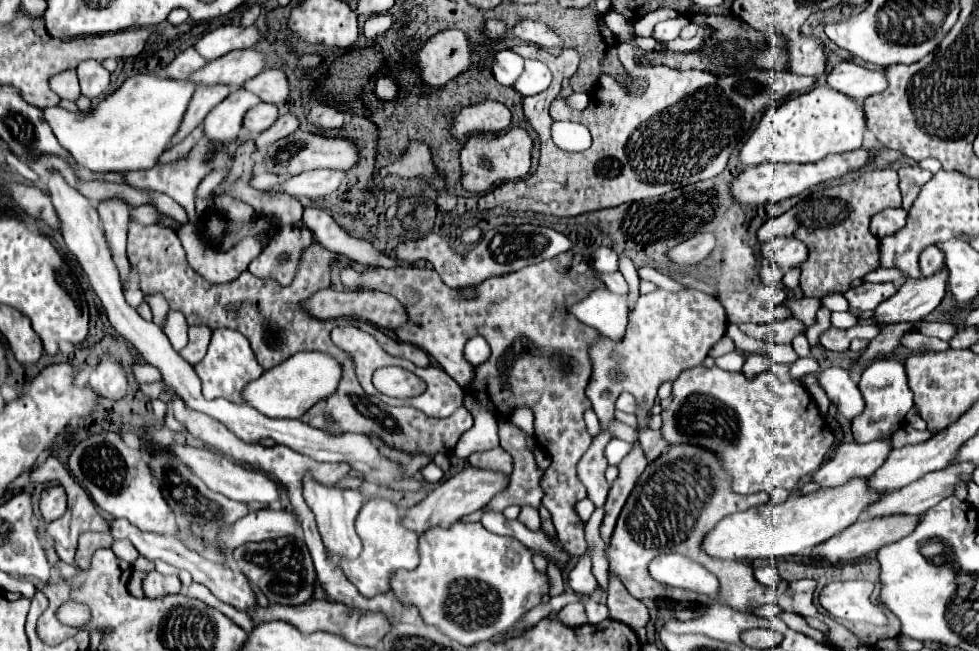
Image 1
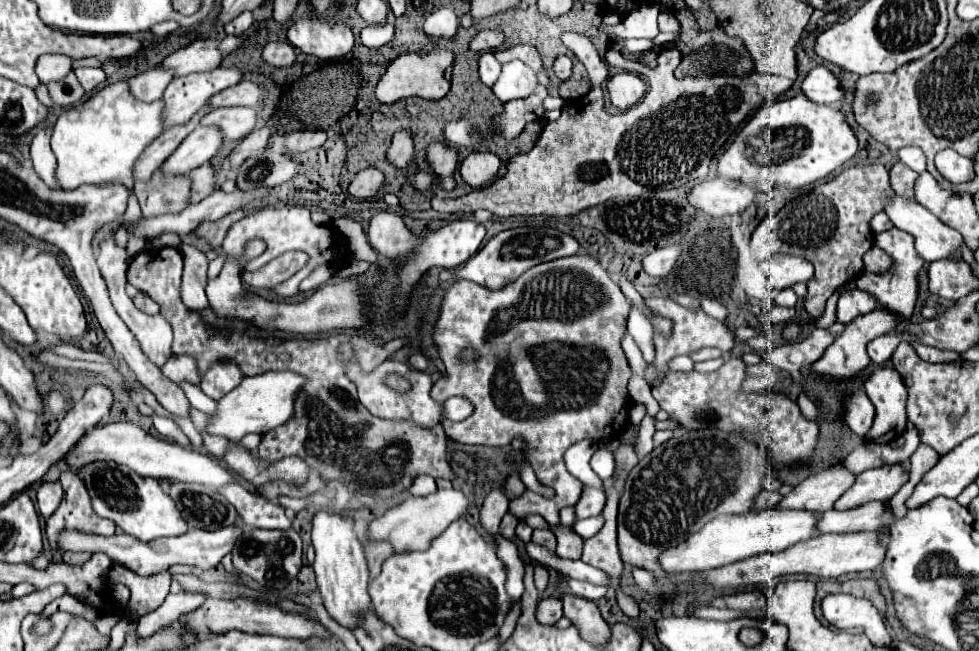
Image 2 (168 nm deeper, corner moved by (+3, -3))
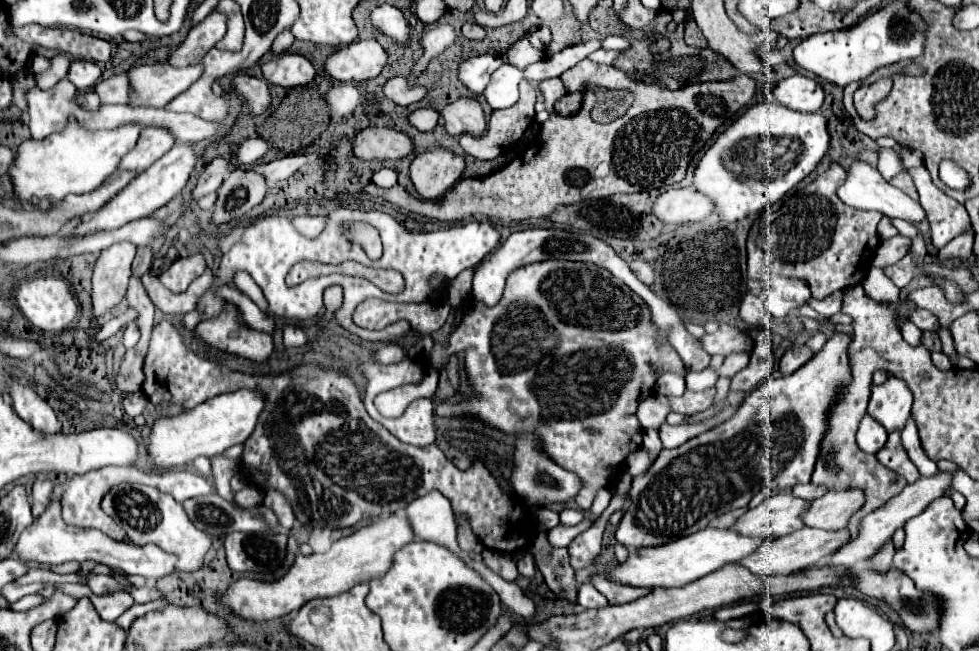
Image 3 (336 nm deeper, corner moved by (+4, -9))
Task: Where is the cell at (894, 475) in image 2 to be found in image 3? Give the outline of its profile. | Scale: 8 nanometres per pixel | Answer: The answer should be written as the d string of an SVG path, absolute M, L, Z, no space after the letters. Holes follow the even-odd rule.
M827 491L823 497L809 503L801 515L805 527L817 527L825 531L841 531L847 527L849 517L865 503L863 491Z

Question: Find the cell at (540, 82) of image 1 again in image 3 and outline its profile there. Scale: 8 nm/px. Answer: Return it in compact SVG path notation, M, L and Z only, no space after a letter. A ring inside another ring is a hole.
M501 65L493 75L489 85L483 91L485 101L491 109L507 109L519 99L519 81L523 79L521 69L515 65Z

